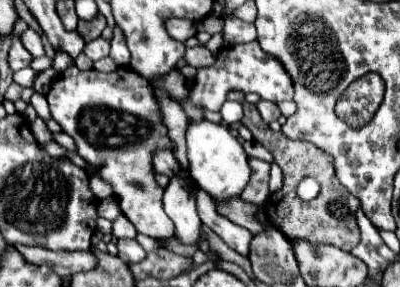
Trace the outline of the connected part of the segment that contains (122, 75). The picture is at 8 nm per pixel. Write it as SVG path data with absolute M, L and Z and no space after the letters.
M71 66L55 78L45 98L49 102L53 120L75 140L79 156L83 156L91 164L101 164L101 176L113 186L121 212L135 224L135 228L155 240L171 238L173 222L163 208L164 189L155 182L153 154L157 150L171 150L173 144L167 136L167 126L161 120L161 108L151 84L129 68L117 68L115 72L105 74L97 72L95 68L79 70L77 66Z

